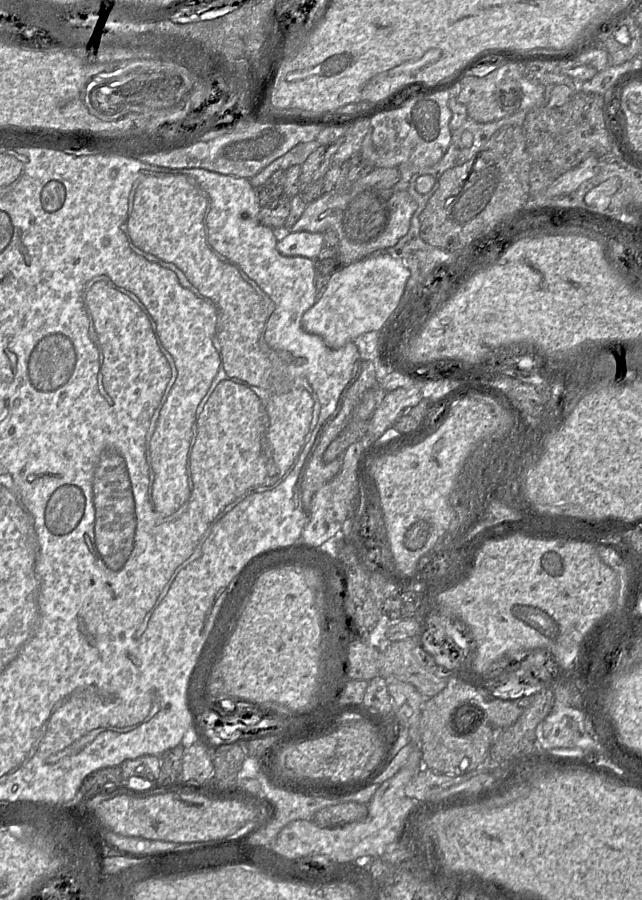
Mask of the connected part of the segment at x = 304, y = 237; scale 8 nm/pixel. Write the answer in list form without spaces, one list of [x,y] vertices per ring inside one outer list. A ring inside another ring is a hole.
[[[290,232],[277,242],[276,248],[284,256],[301,256],[315,260],[323,242],[322,233]]]

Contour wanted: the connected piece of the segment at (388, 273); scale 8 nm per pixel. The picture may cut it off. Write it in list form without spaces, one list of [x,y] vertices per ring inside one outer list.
[[[384,252],[343,265],[331,276],[325,291],[318,296],[316,303],[303,314],[302,326],[307,332],[320,337],[330,348],[340,348],[367,332],[384,331],[390,323],[390,317],[399,306],[409,277],[409,269],[400,260]]]

